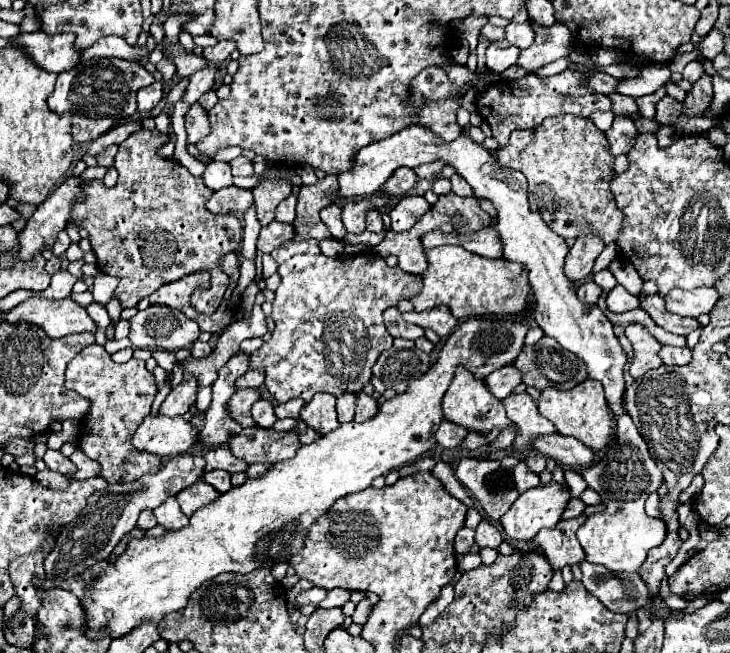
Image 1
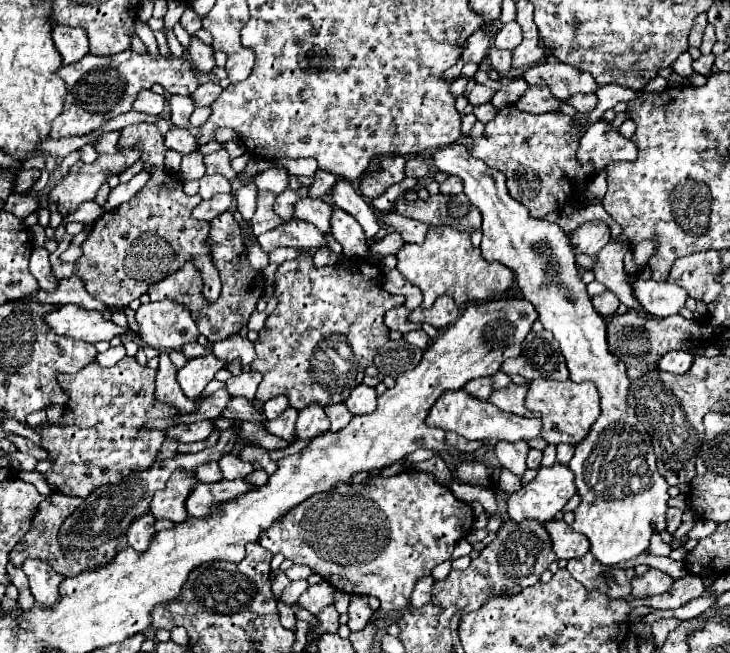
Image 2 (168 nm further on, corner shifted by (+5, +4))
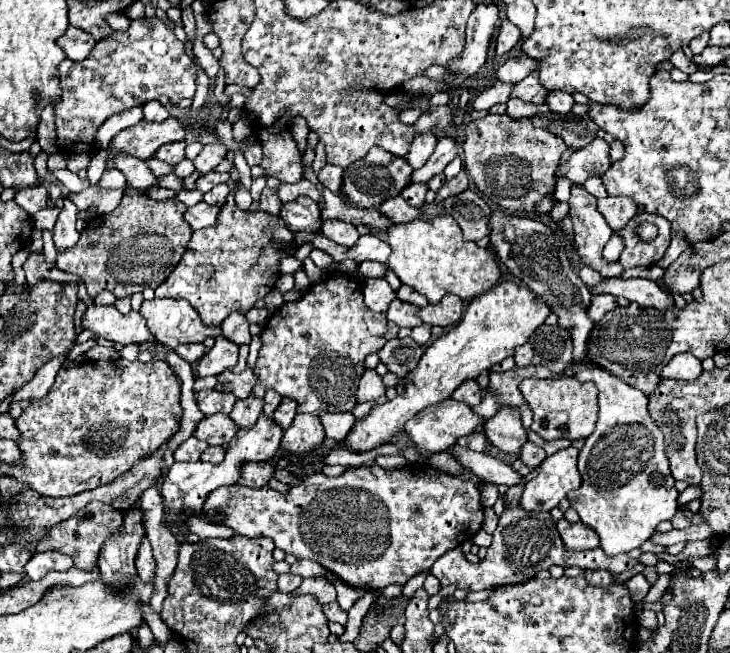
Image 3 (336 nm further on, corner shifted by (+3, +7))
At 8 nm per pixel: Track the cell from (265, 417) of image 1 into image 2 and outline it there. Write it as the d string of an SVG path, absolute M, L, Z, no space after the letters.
M232 397L230 403L226 405L226 411L222 411L220 417L226 419L236 419L236 421L262 421L264 415L256 411L256 407L242 397Z

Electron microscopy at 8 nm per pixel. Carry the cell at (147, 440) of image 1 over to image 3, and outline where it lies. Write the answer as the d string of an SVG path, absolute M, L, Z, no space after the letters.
M212 414L212 416L204 416L196 430L194 436L208 442L208 444L224 444L230 442L230 438L238 432L236 424L232 424L232 420L226 414Z

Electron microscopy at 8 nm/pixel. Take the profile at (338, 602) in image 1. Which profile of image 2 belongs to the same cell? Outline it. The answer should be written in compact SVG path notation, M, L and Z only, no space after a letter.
M318 583L318 585L310 585L304 595L298 599L298 605L308 609L310 613L320 613L326 605L332 603L332 595L334 595L334 587L330 587L330 583Z

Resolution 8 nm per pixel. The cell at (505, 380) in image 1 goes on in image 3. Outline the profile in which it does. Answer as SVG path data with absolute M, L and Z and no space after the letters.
M466 380L460 388L456 388L456 392L452 394L454 400L462 400L470 406L478 406L482 400L482 388L478 386L476 380Z

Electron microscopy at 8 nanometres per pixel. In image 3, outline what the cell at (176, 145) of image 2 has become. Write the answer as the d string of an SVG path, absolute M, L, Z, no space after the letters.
M172 142L172 144L164 144L164 148L160 148L160 152L156 152L154 158L158 160L164 160L168 164L178 164L180 160L184 160L184 148L186 148L186 142Z

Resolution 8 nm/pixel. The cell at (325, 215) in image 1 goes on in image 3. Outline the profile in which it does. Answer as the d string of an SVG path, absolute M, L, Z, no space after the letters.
M298 196L294 202L288 202L280 210L280 218L286 222L288 230L292 232L318 232L320 222L322 222L322 212L320 206L308 198L308 196Z

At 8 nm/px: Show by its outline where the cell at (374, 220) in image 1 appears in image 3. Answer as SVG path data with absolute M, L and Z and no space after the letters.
M326 164L326 168L322 168L322 172L318 174L318 180L320 180L324 186L332 188L332 192L334 192L336 196L340 196L342 200L346 200L346 196L344 196L344 192L342 192L342 174L344 174L344 168Z

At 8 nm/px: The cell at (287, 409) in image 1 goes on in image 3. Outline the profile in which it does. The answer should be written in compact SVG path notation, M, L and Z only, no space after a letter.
M268 390L268 392L266 392L266 398L264 398L264 414L266 414L266 416L272 416L274 410L280 406L280 402L282 402L282 396L280 396L278 392Z

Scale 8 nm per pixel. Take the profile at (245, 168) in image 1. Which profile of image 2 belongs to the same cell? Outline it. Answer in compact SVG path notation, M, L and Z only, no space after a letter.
M220 149L216 153L210 153L204 157L204 165L206 165L206 175L224 175L226 179L234 179L236 173L234 169L230 167L230 157L228 157L228 151L226 149Z

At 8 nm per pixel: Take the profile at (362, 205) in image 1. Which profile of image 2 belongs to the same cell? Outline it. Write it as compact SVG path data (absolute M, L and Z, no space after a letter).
M334 209L330 217L330 233L342 245L346 257L364 257L368 253L368 239L362 227L346 211Z

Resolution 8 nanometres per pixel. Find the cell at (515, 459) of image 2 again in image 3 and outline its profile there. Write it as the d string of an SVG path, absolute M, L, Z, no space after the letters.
M502 408L496 416L488 418L484 432L498 450L508 454L518 454L520 448L528 442L526 430L520 422L520 410L512 408Z

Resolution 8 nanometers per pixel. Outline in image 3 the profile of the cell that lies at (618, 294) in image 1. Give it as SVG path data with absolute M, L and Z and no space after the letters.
M596 294L596 296L592 296L592 304L588 308L588 316L594 322L598 322L606 312L614 310L616 306L618 306L616 296L612 296L612 294Z

